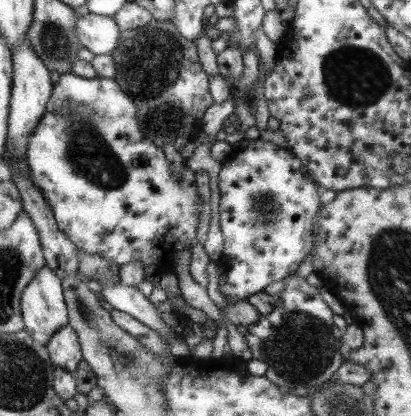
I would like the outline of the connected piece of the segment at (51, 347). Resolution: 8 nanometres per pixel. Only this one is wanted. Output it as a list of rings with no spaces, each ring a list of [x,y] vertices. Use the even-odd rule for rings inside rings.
[[[66,324],[45,345],[49,352],[51,363],[74,375],[83,360],[79,338],[74,329]]]

